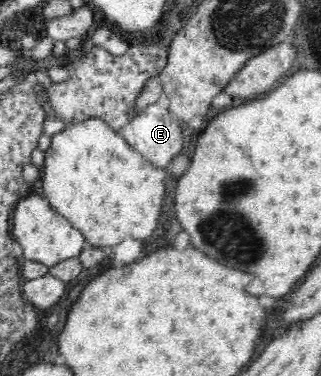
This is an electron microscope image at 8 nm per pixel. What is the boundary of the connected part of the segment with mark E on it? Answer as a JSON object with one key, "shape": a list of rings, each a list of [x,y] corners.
{"shape":[[[156,102],[148,105],[145,110],[138,111],[137,114],[120,129],[120,133],[130,146],[140,152],[150,163],[164,168],[170,164],[174,156],[177,156],[180,151],[182,151],[182,126],[181,122],[179,122],[166,107],[162,107],[162,105],[158,105]]]}

